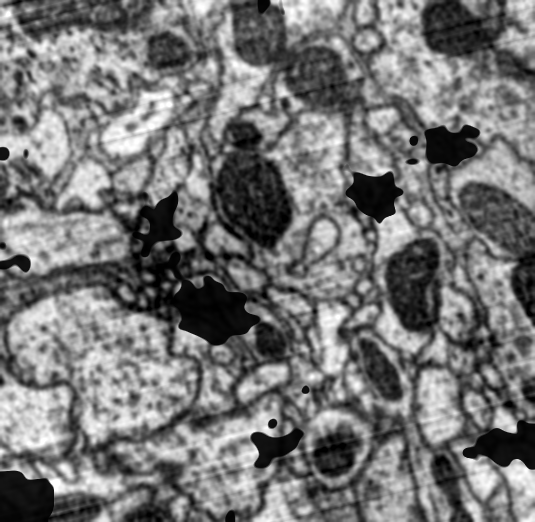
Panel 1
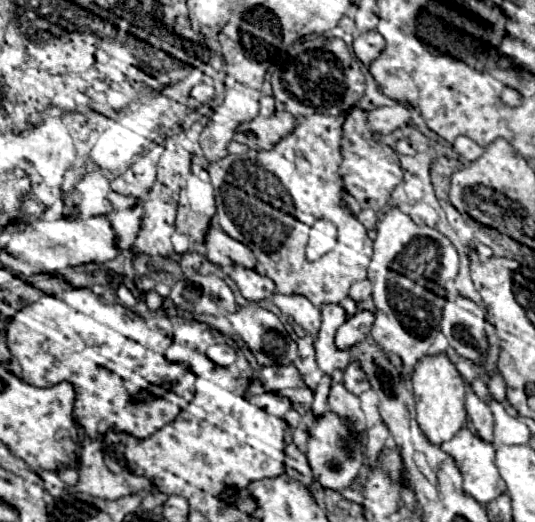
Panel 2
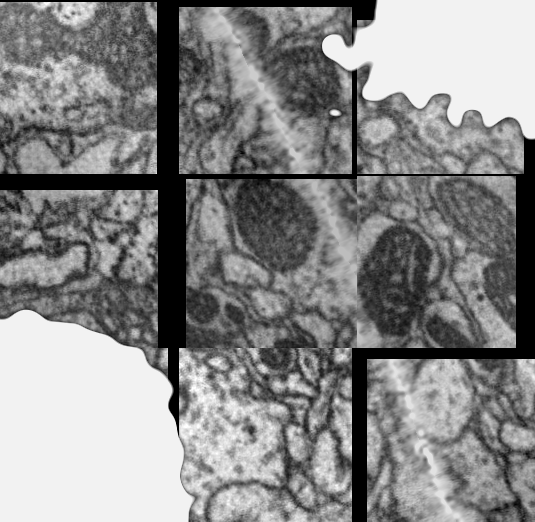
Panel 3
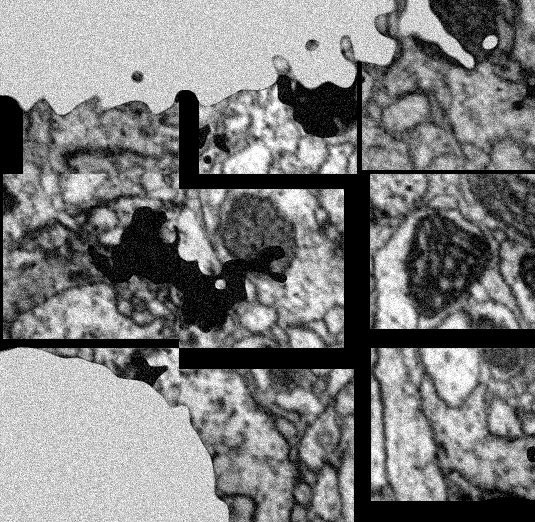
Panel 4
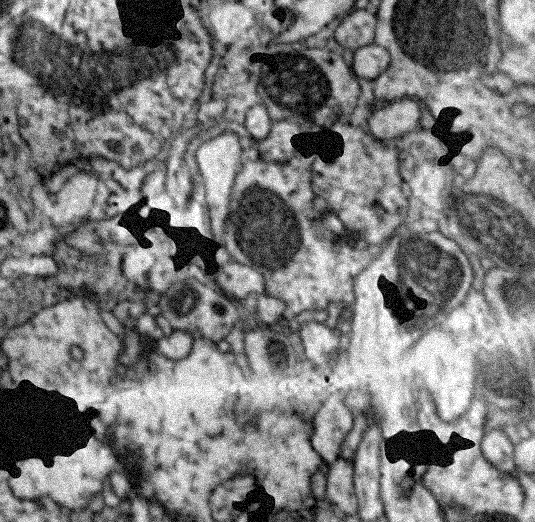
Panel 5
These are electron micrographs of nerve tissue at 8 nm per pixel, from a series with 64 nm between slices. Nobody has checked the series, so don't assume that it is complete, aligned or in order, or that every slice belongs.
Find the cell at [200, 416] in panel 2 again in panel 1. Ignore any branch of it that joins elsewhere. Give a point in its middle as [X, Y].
[221, 459]

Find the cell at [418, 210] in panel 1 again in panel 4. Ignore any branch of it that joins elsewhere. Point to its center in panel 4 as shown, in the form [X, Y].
[443, 202]

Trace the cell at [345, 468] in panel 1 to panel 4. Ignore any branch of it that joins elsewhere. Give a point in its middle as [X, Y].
[326, 499]

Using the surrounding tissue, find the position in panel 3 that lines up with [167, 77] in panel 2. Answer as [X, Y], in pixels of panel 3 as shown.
[149, 86]

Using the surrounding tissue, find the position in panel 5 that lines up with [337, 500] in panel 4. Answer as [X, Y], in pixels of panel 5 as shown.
[349, 478]

